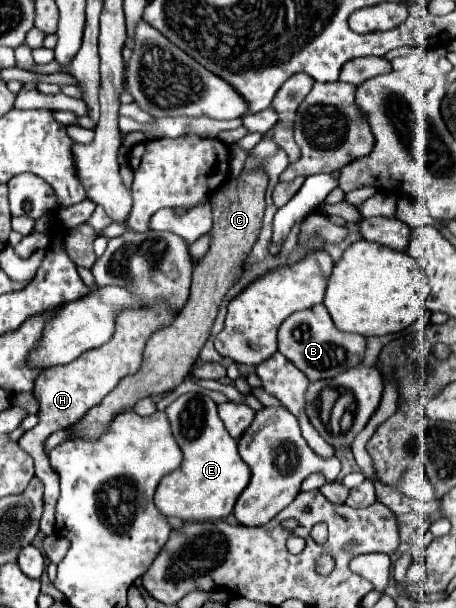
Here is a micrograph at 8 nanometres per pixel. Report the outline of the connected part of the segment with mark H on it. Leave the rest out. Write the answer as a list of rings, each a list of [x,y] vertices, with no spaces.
[[[163,298],[155,300],[155,304],[151,308],[141,308],[141,310],[125,310],[117,316],[117,326],[115,326],[115,334],[113,338],[95,348],[95,350],[87,350],[83,352],[83,356],[75,358],[71,364],[63,364],[63,366],[55,366],[49,370],[43,370],[35,382],[35,398],[39,402],[39,412],[37,412],[37,426],[27,430],[17,444],[33,456],[35,460],[35,468],[37,468],[37,478],[43,482],[45,486],[45,494],[43,494],[43,516],[41,516],[41,530],[45,536],[53,534],[53,524],[55,524],[55,504],[60,495],[59,475],[53,472],[53,468],[49,466],[47,456],[43,454],[43,442],[51,432],[63,430],[71,424],[75,424],[89,408],[93,408],[95,404],[99,404],[117,384],[123,376],[135,374],[141,366],[141,356],[143,356],[143,348],[145,342],[149,340],[149,336],[153,332],[157,332],[159,328],[169,326],[175,320],[177,312],[171,308],[171,304]]]

